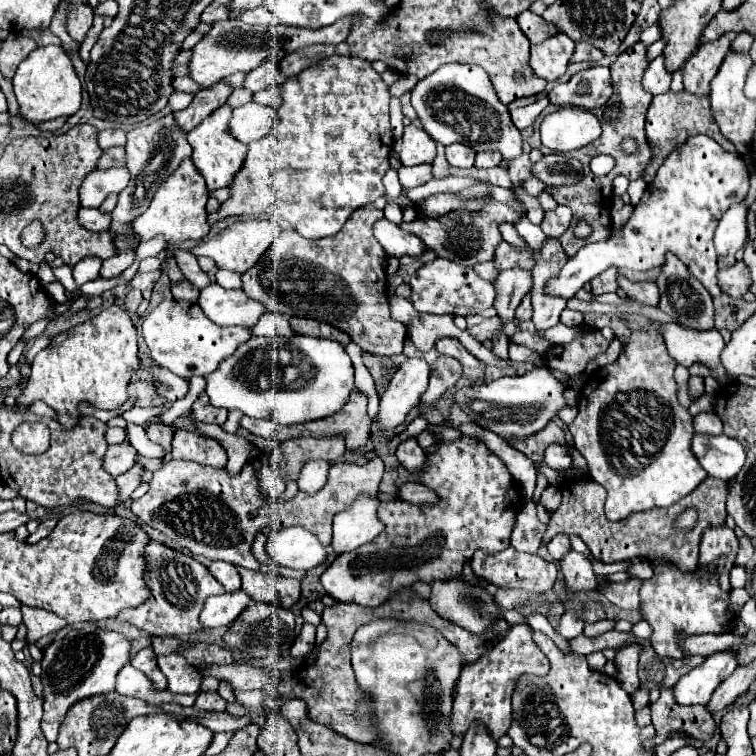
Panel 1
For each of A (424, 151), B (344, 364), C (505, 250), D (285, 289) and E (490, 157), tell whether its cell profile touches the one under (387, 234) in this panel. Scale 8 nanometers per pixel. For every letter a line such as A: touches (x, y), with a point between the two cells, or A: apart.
A: apart
B: apart
C: apart
D: touches (377, 239)
E: apart

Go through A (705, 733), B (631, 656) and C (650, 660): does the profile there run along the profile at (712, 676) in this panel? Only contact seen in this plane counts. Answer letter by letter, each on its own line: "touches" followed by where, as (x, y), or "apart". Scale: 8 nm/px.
A: touches (685, 704)
B: apart
C: touches (688, 672)

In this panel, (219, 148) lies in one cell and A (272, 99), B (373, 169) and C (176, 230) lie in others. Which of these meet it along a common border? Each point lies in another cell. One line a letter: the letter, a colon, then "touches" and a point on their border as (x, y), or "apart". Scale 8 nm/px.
A: apart
B: touches (240, 166)
C: touches (200, 173)

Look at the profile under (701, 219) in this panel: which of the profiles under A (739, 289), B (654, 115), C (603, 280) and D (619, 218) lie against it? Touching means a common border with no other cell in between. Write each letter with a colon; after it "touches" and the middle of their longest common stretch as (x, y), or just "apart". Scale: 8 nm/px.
A: touches (717, 283)
B: touches (707, 136)
C: touches (603, 271)
D: touches (629, 217)

